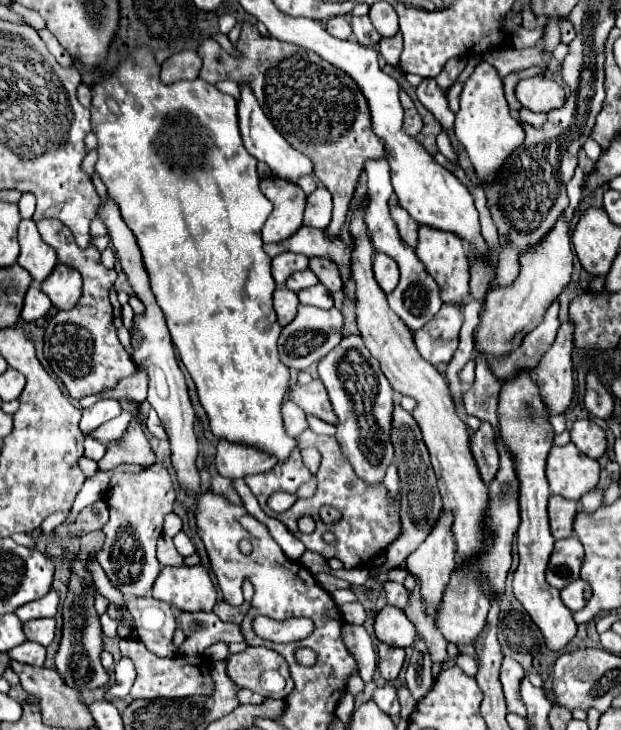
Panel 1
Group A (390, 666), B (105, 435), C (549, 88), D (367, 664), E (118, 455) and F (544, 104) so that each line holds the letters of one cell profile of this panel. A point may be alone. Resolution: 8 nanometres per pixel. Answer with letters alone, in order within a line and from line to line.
A
B
C F
D
E

